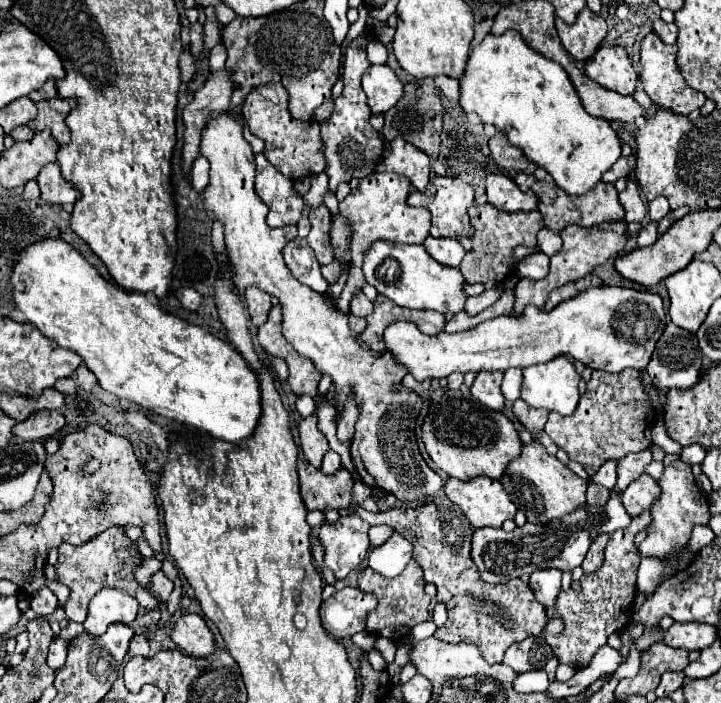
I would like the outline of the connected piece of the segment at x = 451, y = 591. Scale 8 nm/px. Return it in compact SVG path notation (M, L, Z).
M439 494L433 502L415 510L409 506L389 508L383 516L383 524L389 524L397 534L413 544L413 560L423 568L425 580L437 586L437 602L445 604L449 614L445 626L435 632L437 640L477 644L487 662L497 664L513 642L525 640L527 636L539 636L543 632L547 614L529 584L515 578L509 586L491 586L479 578L469 556L473 526L461 510L449 502L449 498Z

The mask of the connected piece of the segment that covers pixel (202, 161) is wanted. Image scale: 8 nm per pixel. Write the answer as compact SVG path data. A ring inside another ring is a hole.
M199 156L193 163L191 168L191 183L199 193L203 192L209 183L209 169L210 164L203 156Z

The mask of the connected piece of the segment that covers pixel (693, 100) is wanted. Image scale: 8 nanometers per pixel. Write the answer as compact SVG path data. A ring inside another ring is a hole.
M651 32L643 38L641 42L641 82L643 82L643 88L645 92L649 94L649 98L661 106L661 108L667 108L675 114L683 114L683 116L689 116L693 110L701 108L705 104L705 94L699 92L699 90L693 90L685 78L681 76L677 64L675 64L675 54L677 54L677 46L667 46L665 42L661 42L661 38Z

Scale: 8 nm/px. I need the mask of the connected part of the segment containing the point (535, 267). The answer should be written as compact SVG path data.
M541 250L529 254L517 264L517 274L521 278L531 278L531 280L541 280L549 272L549 256L543 254Z

